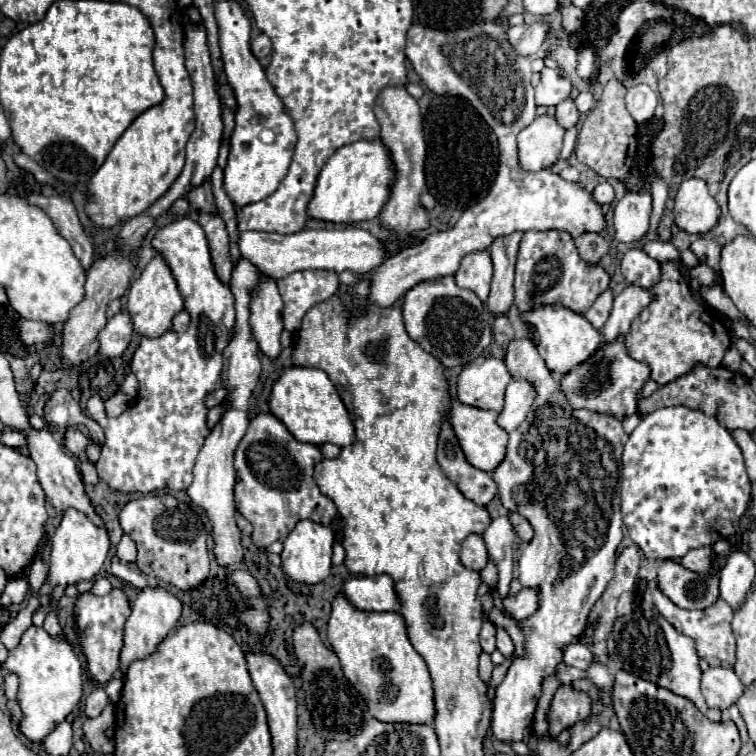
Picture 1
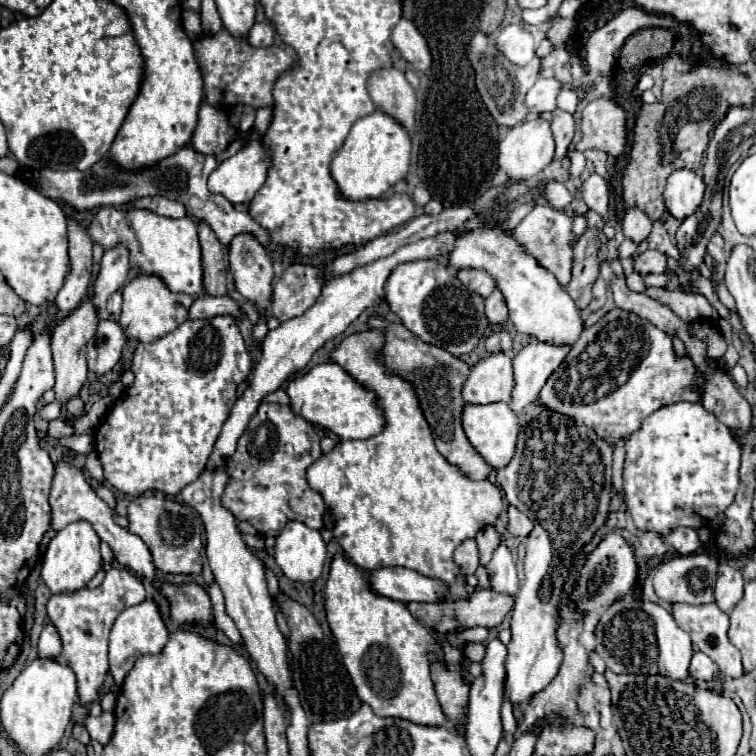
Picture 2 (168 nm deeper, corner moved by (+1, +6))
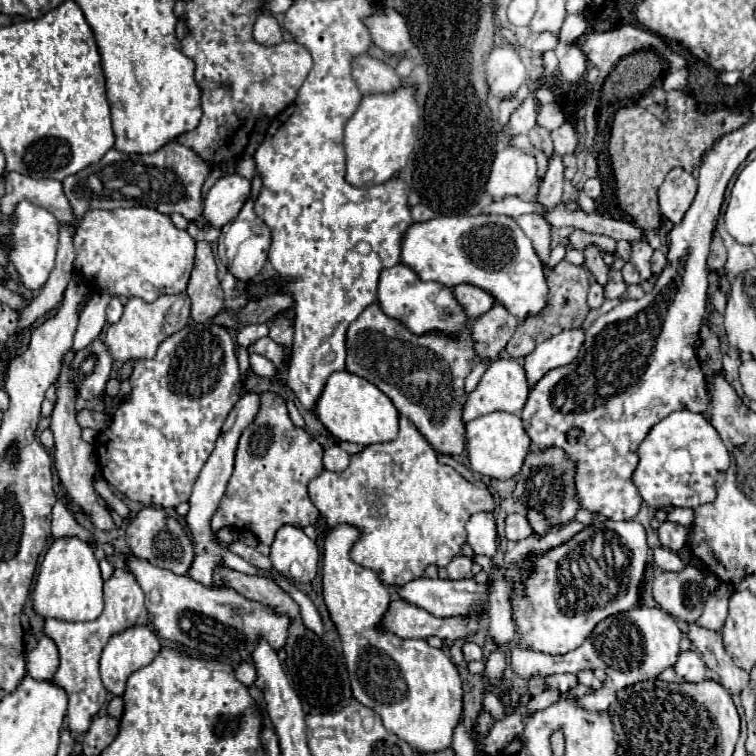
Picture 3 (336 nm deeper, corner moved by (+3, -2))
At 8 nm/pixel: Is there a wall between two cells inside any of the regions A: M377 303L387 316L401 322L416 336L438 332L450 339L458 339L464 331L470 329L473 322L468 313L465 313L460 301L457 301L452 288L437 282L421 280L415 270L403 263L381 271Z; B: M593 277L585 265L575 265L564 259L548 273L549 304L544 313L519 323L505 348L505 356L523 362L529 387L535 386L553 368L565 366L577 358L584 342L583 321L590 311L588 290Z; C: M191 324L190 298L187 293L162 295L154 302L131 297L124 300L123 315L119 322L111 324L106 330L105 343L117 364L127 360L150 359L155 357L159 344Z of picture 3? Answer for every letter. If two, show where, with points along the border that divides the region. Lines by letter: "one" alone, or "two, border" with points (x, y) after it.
A: one
B: two, border (580, 329), (563, 330), (552, 335), (539, 343), (522, 360)
C: one

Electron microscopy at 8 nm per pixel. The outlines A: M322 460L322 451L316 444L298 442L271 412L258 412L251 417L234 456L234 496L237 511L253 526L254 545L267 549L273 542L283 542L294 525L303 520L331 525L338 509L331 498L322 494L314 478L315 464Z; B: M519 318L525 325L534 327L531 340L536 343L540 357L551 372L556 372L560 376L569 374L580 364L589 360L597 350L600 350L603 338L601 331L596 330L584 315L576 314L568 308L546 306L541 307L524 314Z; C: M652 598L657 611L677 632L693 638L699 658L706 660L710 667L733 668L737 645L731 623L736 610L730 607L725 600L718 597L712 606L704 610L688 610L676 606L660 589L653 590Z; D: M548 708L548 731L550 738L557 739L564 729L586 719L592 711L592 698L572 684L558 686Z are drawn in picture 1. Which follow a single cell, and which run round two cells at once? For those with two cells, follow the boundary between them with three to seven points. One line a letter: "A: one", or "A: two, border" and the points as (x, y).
A: one
B: one
C: one
D: one

